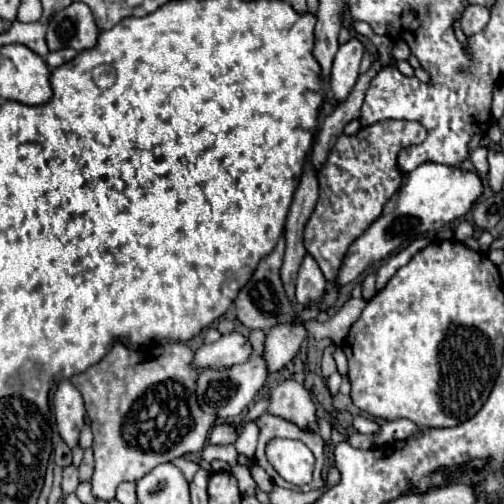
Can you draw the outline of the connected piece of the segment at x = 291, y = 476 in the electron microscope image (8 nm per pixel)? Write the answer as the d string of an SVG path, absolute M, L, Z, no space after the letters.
M274 439L266 447L266 457L288 483L306 485L312 481L314 455L302 441Z

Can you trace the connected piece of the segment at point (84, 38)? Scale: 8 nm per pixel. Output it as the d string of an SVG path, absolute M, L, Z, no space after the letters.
M72 3L50 19L46 41L50 51L58 51L64 47L84 51L96 45L98 35L100 31L94 23L90 7L84 3Z

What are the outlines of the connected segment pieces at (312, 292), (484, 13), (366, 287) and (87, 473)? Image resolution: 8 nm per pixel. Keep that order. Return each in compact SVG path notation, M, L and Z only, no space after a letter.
M306 255L296 279L296 301L300 305L308 305L310 301L318 301L324 295L324 291L326 291L326 279L322 277L322 271L314 261L314 257Z
M470 5L466 9L466 13L462 15L460 25L462 25L462 31L466 35L474 35L474 33L478 33L478 31L482 31L486 27L488 19L490 19L490 11L486 7L482 7L482 5Z
M370 273L366 275L366 279L362 281L362 299L372 299L376 295L376 287L374 287L374 281L376 281L376 275Z
M88 449L84 453L84 461L80 465L80 481L86 483L92 479L92 473L94 473L94 457L92 457L92 449Z

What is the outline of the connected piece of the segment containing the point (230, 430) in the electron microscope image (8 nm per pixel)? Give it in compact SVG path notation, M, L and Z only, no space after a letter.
M218 423L218 425L214 425L214 429L212 429L212 433L210 433L210 443L212 443L212 445L234 443L236 439L238 439L236 425L228 425L228 423Z

